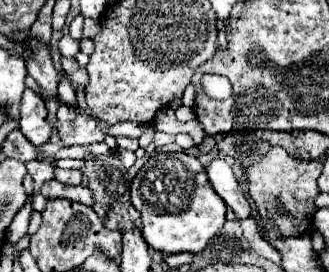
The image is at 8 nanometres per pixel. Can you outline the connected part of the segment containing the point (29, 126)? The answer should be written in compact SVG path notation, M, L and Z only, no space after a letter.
M24 90L20 104L20 132L34 144L40 146L50 140L52 126L48 122L48 110L44 100L34 90Z

